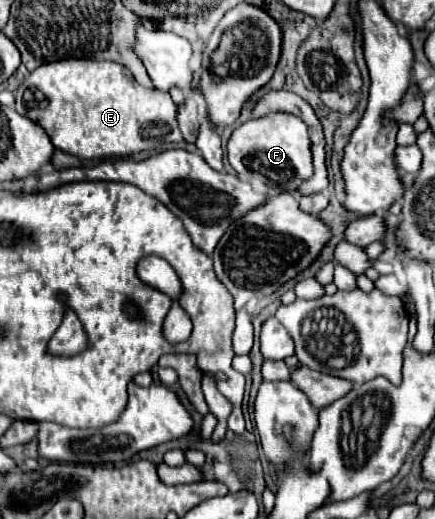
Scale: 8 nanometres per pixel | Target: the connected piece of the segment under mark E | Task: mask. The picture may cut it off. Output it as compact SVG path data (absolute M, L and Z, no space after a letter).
M60 60L44 64L30 72L30 76L16 90L16 112L40 124L52 144L72 156L94 160L94 158L126 158L142 150L154 150L162 144L180 142L178 128L178 106L172 102L168 92L148 90L140 86L132 72L116 62L94 62L94 60Z

